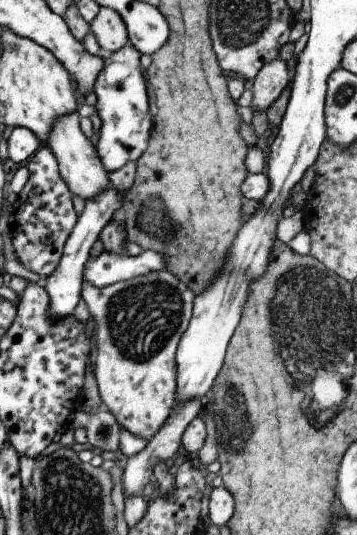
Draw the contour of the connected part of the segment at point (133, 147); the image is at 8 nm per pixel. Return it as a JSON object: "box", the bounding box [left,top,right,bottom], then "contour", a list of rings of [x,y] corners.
{"box":[91,44,151,173],"contour":[[[130,44],[114,53],[104,54],[104,66],[91,91],[95,96],[94,107],[101,122],[95,148],[106,173],[119,170],[128,162],[135,164],[147,146],[151,122],[148,115],[146,86],[138,62],[139,56]]]}

